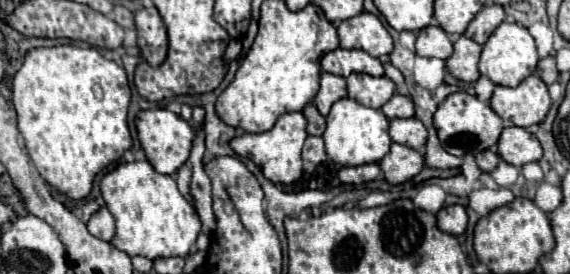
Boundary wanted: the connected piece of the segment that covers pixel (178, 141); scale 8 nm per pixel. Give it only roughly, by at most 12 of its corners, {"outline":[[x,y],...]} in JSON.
{"outline":[[174,112],[136,114],[142,150],[160,174],[188,160],[194,130]]}

